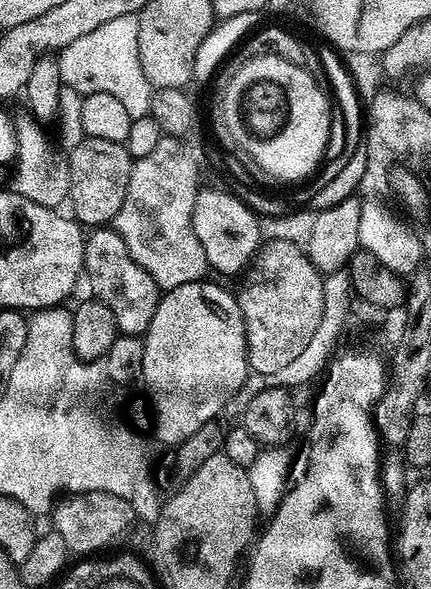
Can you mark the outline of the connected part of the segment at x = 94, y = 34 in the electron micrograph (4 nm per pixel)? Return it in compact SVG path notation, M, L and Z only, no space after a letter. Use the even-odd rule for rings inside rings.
M123 16L114 18L114 22L105 22L103 26L98 26L98 30L90 30L90 34L74 38L74 42L61 48L58 55L63 87L78 90L83 97L95 92L114 94L114 98L126 106L126 114L130 114L132 121L149 115L154 89L146 74L142 74L142 62L138 58L136 16Z

